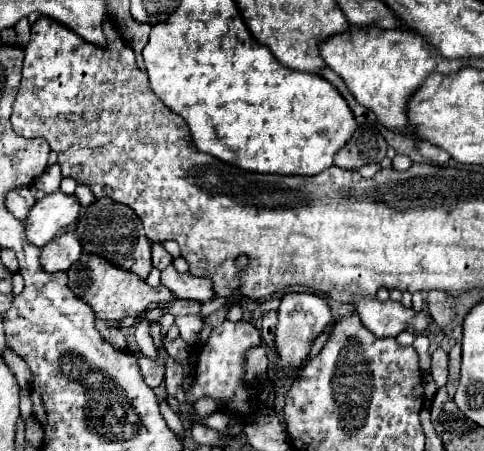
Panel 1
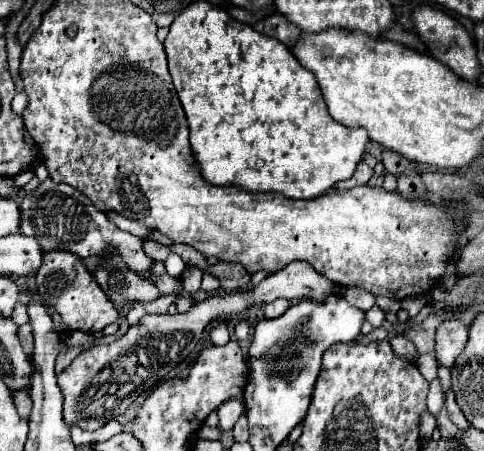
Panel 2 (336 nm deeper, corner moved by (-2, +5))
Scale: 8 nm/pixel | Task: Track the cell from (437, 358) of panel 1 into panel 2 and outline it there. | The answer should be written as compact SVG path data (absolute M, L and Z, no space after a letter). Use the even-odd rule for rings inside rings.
M446 320L436 330L436 360L450 368L468 342L468 326L460 320Z

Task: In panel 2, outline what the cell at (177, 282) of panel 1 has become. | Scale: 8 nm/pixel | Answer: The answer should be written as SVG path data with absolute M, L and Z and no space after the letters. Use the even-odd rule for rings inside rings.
M46 178L38 184L34 192L24 192L20 198L22 206L22 228L20 234L34 238L44 252L50 250L68 250L80 258L86 256L102 256L102 254L118 254L130 270L144 272L150 270L148 256L142 250L142 240L122 232L114 222L106 218L94 204L76 188L68 184L58 184L52 178Z

